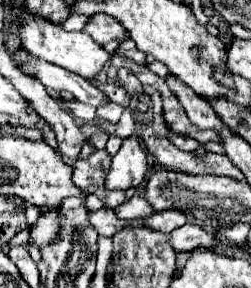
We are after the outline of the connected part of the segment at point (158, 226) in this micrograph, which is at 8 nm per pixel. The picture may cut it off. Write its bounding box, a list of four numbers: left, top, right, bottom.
[146,211,186,233]

